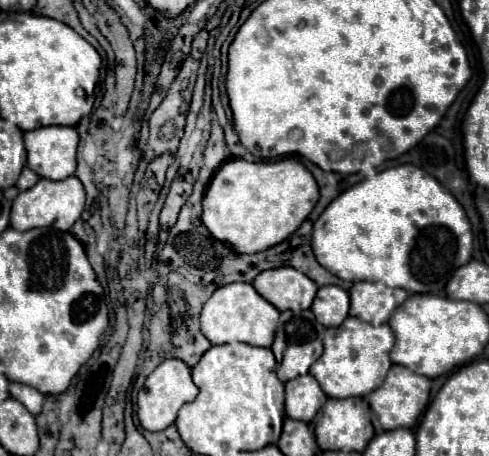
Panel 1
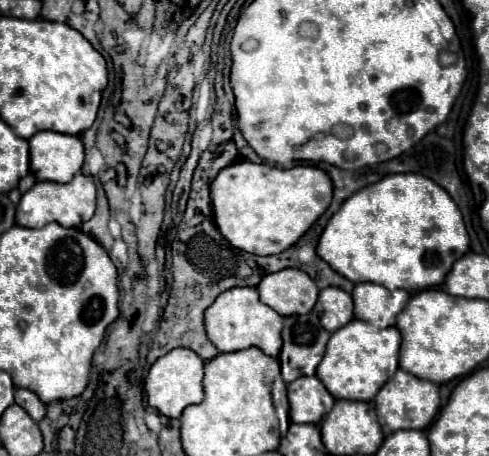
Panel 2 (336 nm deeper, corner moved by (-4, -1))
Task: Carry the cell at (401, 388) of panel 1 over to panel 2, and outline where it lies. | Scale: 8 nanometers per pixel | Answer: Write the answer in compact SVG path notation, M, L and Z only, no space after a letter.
M396 370L396 374L382 386L374 398L378 421L385 436L397 430L426 430L440 410L438 386L430 380L420 380L410 372Z

